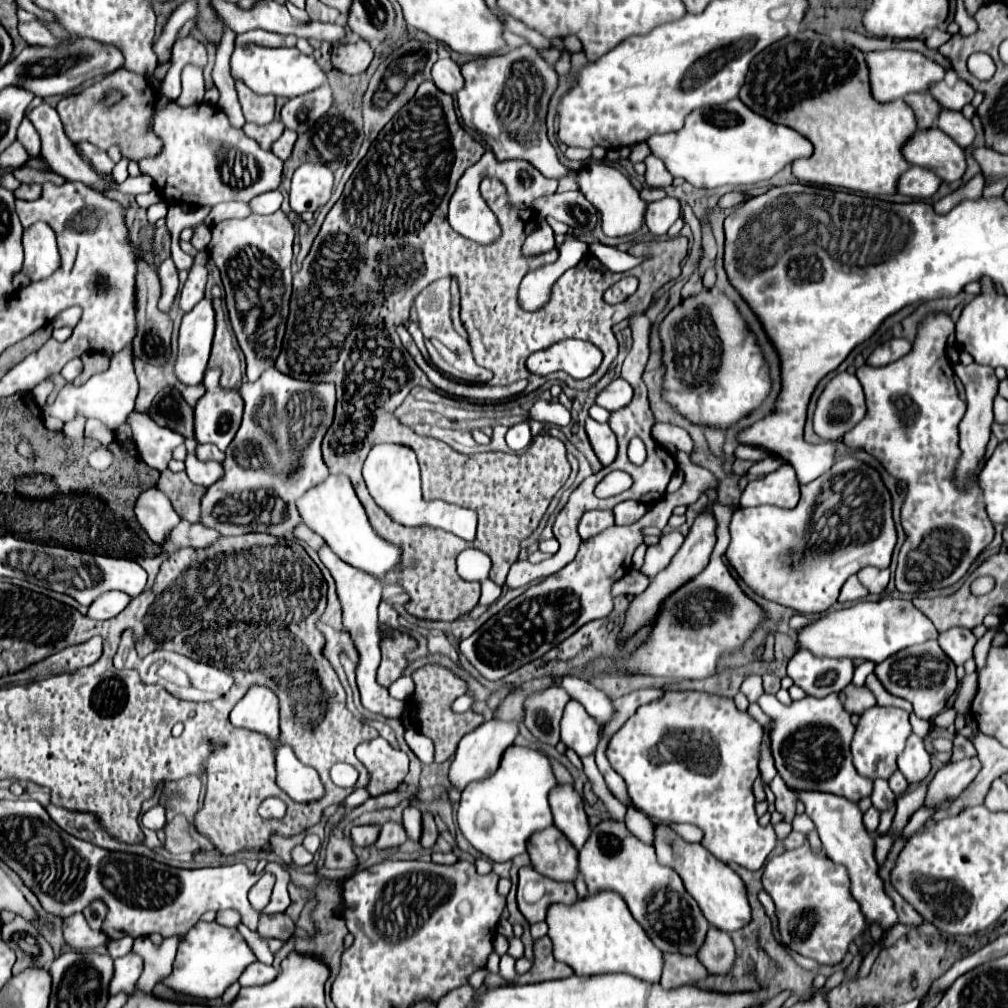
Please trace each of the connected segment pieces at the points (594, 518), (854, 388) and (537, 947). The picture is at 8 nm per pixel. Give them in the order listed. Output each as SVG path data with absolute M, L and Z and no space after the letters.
M591 510L591 512L585 512L581 522L579 522L579 534L583 540L599 534L601 530L613 526L615 520L613 520L613 512L605 512L605 510Z
M841 372L823 390L813 416L817 436L827 442L843 438L865 416L863 388L857 376Z
M547 936L535 940L533 952L535 952L533 966L529 972L517 978L517 984L535 984L543 980L561 980L573 976L573 970L567 964L561 964L551 956L551 940Z

